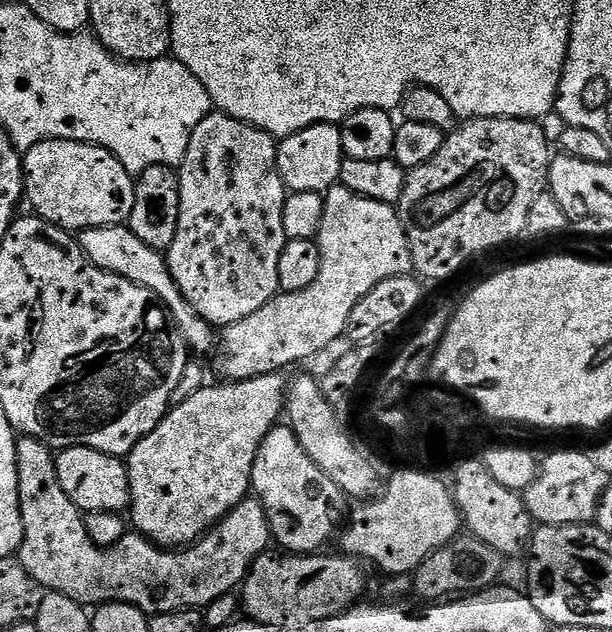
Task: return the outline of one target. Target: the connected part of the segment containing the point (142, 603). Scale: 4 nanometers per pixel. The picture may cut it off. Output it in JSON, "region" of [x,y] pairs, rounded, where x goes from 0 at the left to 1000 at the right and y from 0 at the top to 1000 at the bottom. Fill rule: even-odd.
{"region":[[[36,691],[29,698],[26,714],[29,794],[39,853],[26,881],[34,888],[39,903],[75,935],[103,938],[111,941],[111,948],[127,951],[142,960],[191,954],[214,957],[240,973],[296,964],[330,967],[369,940],[381,940],[408,908],[417,884],[443,867],[441,816],[436,815],[426,793],[404,790],[394,793],[371,818],[364,818],[337,848],[315,858],[314,866],[263,869],[234,843],[209,840],[203,853],[196,853],[196,859],[167,869],[157,859],[150,859],[134,807],[121,801],[111,783],[105,783],[105,771],[98,771],[98,758],[92,752],[90,722],[90,712],[72,699],[60,698],[57,691]]]}

